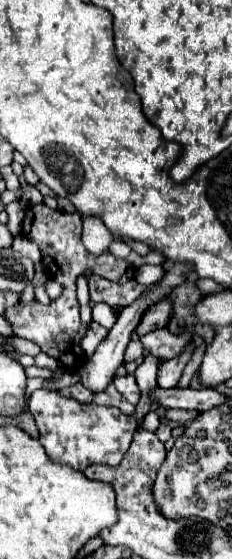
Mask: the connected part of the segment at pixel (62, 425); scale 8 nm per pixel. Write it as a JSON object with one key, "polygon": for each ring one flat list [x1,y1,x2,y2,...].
{"polygon":[[152,354,144,358,144,362,136,368,134,376,137,385,142,392,142,398,136,406,134,416,124,416,116,408,98,406,98,404,80,404,74,398,64,398,54,390,36,390,30,396,28,410,36,420,36,426,40,430,40,442,52,462,68,464,74,470,86,470,90,464,106,464,106,466,118,466,126,450,130,448,132,436,138,428,138,420,144,418,144,414,150,410,148,392,156,388,156,372,158,372,158,358]]}

